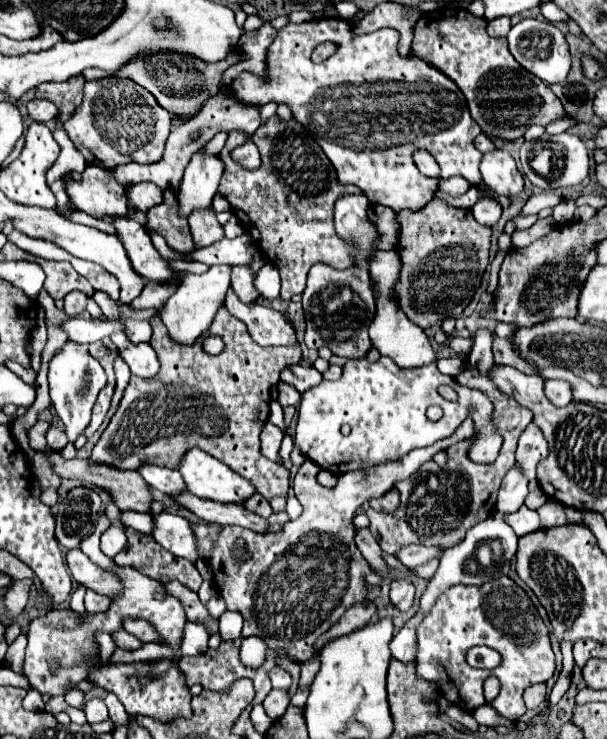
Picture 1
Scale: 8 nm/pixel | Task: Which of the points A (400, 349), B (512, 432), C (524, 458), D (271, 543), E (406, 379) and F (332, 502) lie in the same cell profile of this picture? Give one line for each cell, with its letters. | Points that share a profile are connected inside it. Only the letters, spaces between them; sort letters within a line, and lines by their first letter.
A
B
C
D F
E

